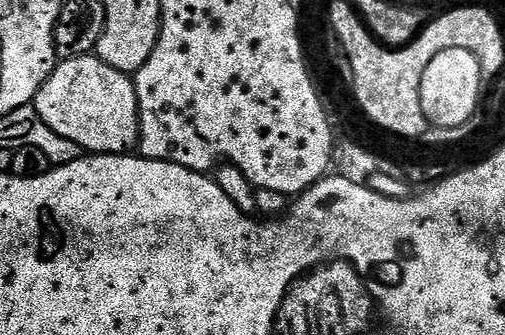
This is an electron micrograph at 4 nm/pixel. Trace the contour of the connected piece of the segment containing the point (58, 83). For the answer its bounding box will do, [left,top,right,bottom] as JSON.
[35,55,140,155]

